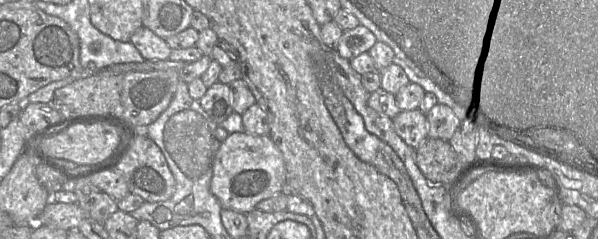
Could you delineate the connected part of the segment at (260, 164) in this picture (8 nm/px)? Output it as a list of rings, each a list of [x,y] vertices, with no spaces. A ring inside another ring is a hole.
[[[241,131],[230,133],[226,140],[221,142],[214,158],[210,190],[222,208],[248,213],[260,201],[284,191],[285,188],[284,157],[269,135],[250,135]]]

